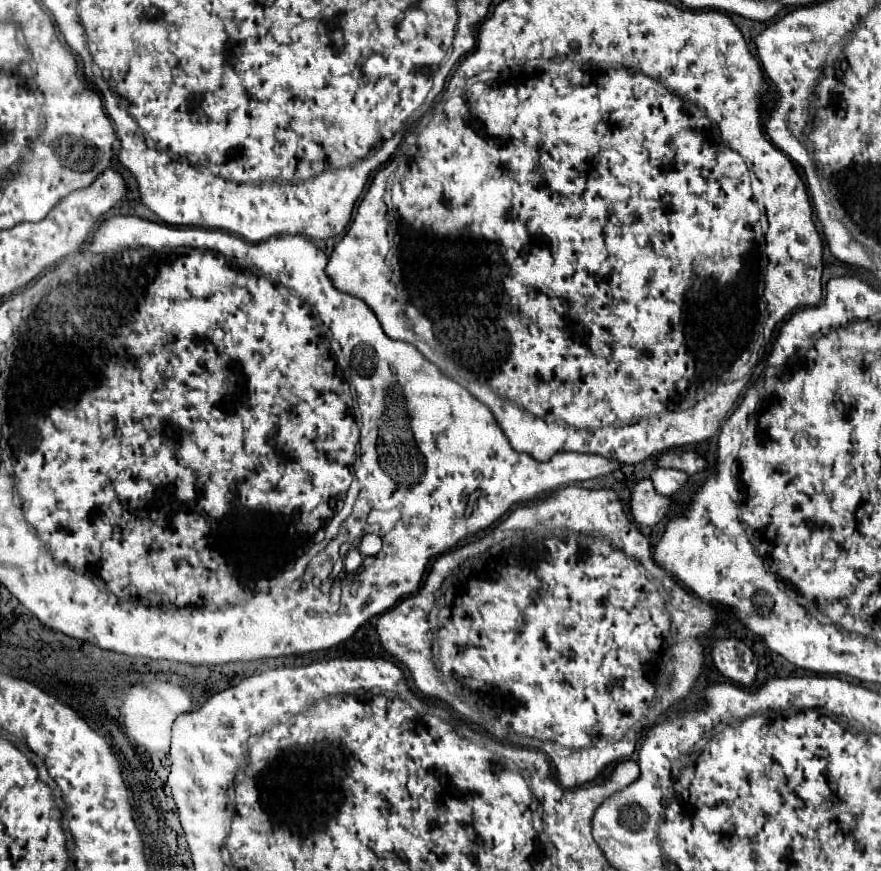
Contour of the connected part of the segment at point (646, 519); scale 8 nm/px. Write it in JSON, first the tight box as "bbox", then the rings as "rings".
{"bbox":[629,479,671,527],"rings":[[[643,479],[635,485],[629,507],[631,507],[631,517],[637,525],[653,527],[671,509],[671,499],[665,495],[659,495],[653,489],[653,483],[649,479]]]}

